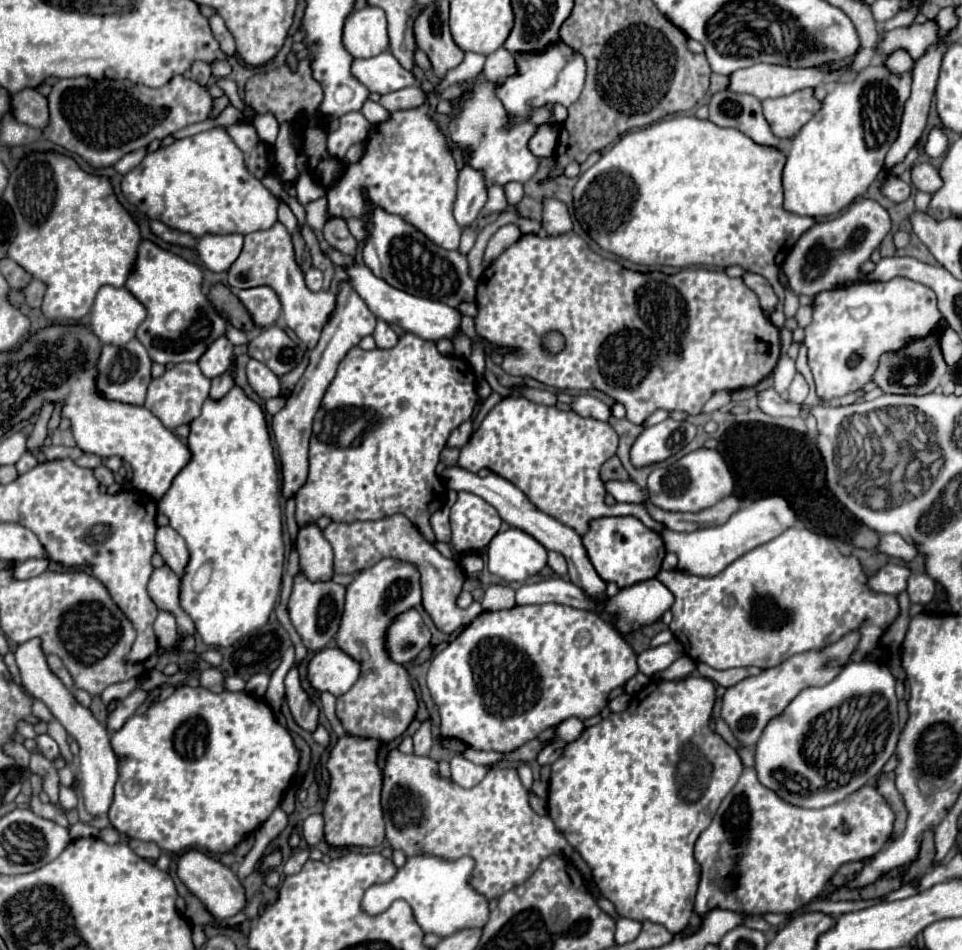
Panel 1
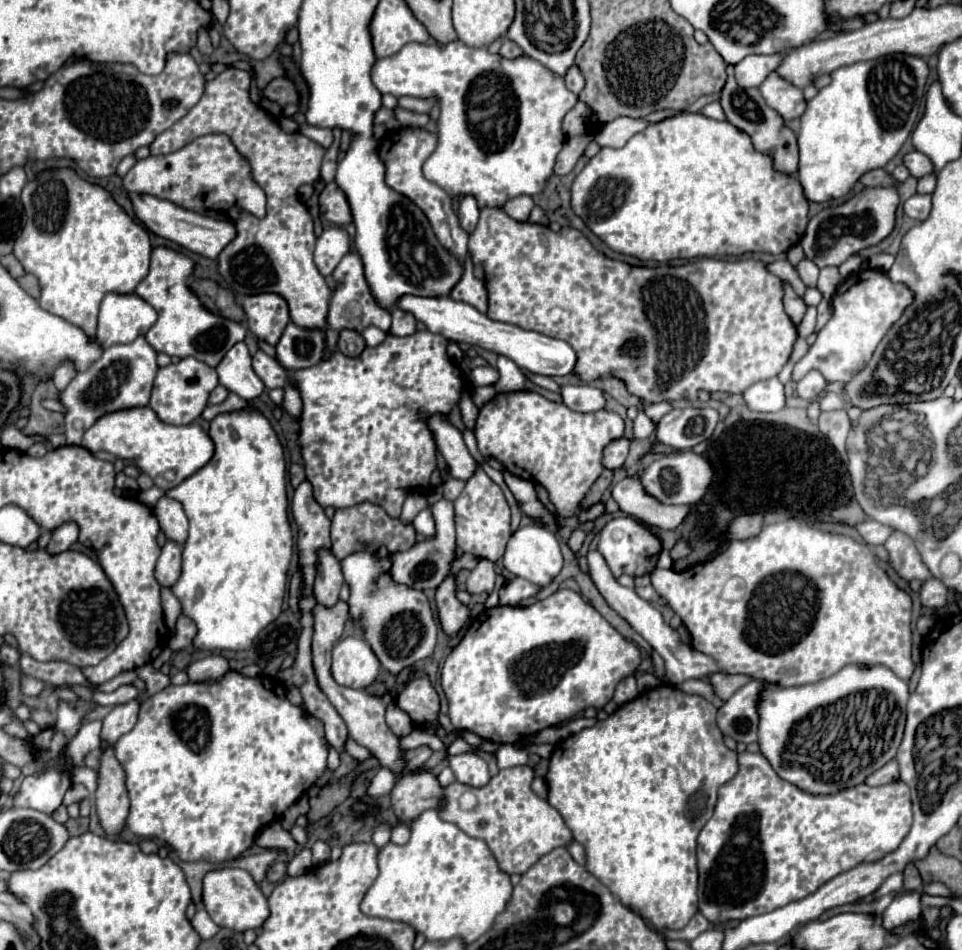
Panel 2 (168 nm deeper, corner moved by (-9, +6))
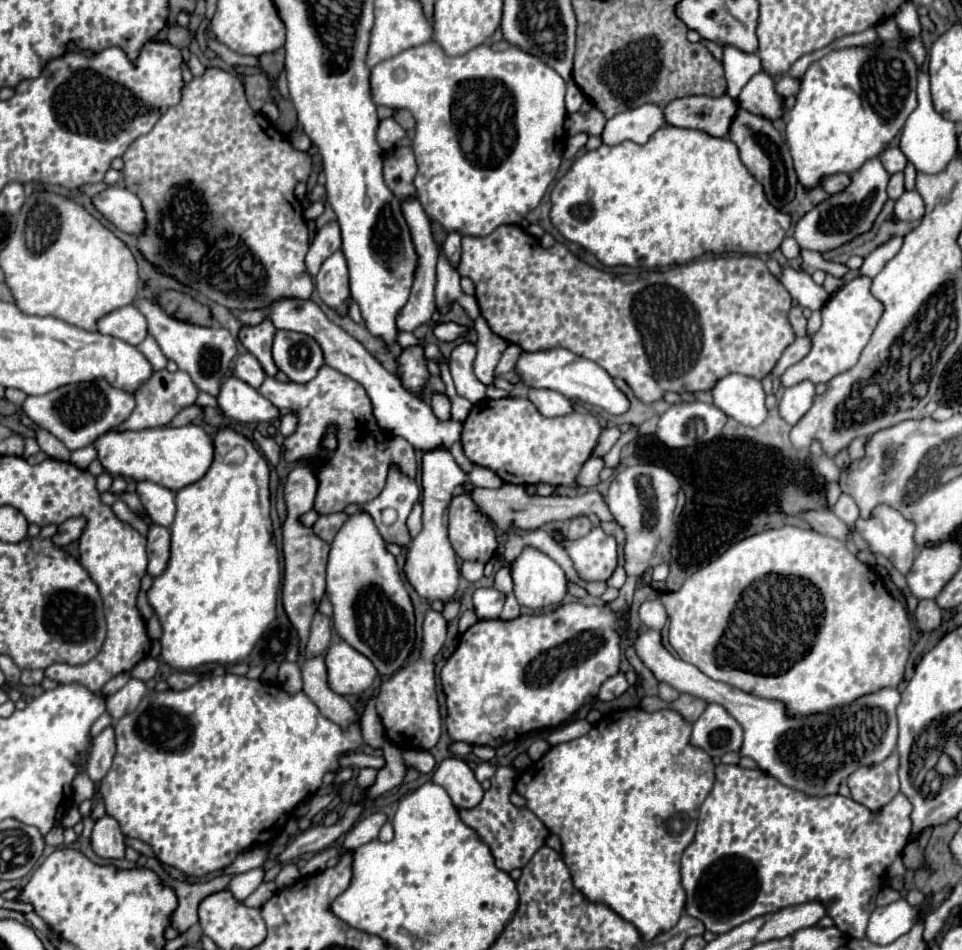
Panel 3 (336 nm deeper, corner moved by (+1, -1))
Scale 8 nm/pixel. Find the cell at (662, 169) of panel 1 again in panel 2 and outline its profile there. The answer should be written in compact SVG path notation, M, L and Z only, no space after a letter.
M681 113L681 115L667 117L655 125L649 125L647 129L637 133L635 137L631 137L627 141L627 145L621 149L609 149L609 147L601 149L585 165L585 169L575 177L573 187L571 187L571 207L581 219L585 219L589 223L591 231L597 237L601 237L613 251L633 255L633 257L643 259L643 261L649 261L649 259L671 261L671 259L695 259L695 257L719 257L719 255L739 257L743 253L779 255L779 253L787 253L791 247L795 247L801 241L805 227L807 227L807 221L809 221L809 215L807 215L809 203L803 197L803 189L797 181L797 175L787 177L785 173L779 173L773 167L771 157L755 151L751 137L747 137L747 133L743 133L741 129L735 129L729 121L715 121L715 119L703 117L701 113Z

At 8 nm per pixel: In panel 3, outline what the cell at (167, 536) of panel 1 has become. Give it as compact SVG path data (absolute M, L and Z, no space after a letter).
M137 482L137 494L149 514L149 518L159 526L171 526L175 516L175 494L155 482Z

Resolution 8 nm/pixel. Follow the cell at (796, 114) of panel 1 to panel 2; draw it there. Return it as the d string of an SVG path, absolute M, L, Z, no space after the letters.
M771 73L761 83L763 99L769 107L773 107L785 121L799 119L803 115L803 109L807 109L807 101L803 97L803 91L785 79L781 79L777 73Z

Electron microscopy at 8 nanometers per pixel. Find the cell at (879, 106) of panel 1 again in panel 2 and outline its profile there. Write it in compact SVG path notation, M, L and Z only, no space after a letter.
M903 53L855 63L831 73L831 83L823 87L807 103L807 111L801 117L801 129L797 133L801 153L797 175L805 199L815 203L841 199L855 187L855 183L865 173L887 165L899 153L901 145L905 143L905 139L909 137L911 129L917 123L927 75L929 75L927 63L921 57Z

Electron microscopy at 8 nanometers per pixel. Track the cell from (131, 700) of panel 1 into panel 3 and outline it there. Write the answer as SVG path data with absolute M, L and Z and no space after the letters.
M105 728L99 736L93 738L91 756L87 762L87 774L93 782L101 782L105 772L109 772L115 756L115 732L113 728Z

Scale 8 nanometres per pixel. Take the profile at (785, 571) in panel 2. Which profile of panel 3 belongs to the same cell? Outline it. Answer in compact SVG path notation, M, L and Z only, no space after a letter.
M781 526L773 530L765 530L759 534L753 534L749 538L743 538L741 542L733 544L725 554L721 554L717 560L707 564L705 568L699 568L681 586L679 592L663 592L657 596L661 598L667 614L669 614L669 644L677 652L677 656L693 666L697 666L705 676L729 684L733 688L739 688L743 692L749 692L759 698L779 700L785 704L787 716L801 718L811 716L817 712L829 712L833 708L841 708L845 704L851 704L853 700L873 694L881 688L897 688L903 680L905 662L911 652L911 624L907 618L907 610L899 600L887 594L883 588L883 578L875 574L867 564L859 562L855 554L851 554L845 548L845 542L819 534L815 530L803 530L797 526Z

